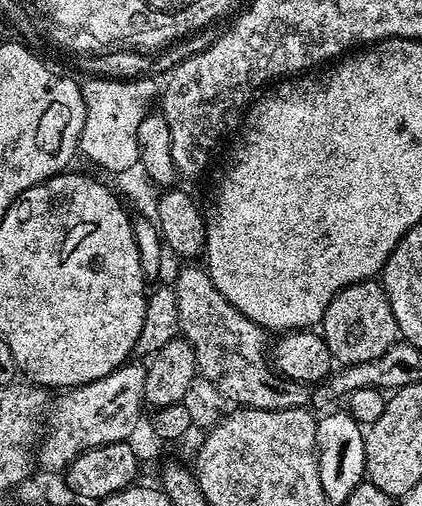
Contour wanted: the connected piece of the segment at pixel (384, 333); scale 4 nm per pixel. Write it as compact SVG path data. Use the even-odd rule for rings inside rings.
M378 280L358 281L342 289L325 307L321 322L321 336L329 347L332 358L340 366L353 363L369 363L389 351L399 337L397 319L393 319L393 307Z

